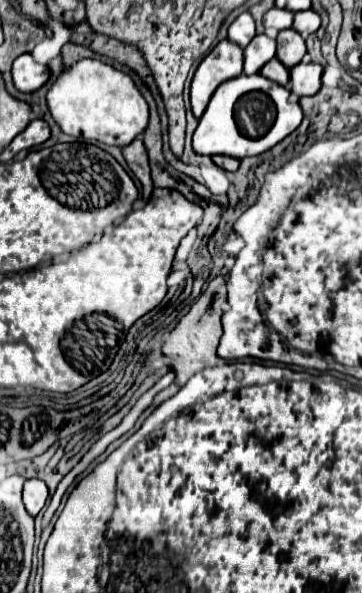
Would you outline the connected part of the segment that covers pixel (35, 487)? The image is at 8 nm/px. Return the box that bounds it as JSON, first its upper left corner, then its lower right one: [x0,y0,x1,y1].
[23,480,49,516]

